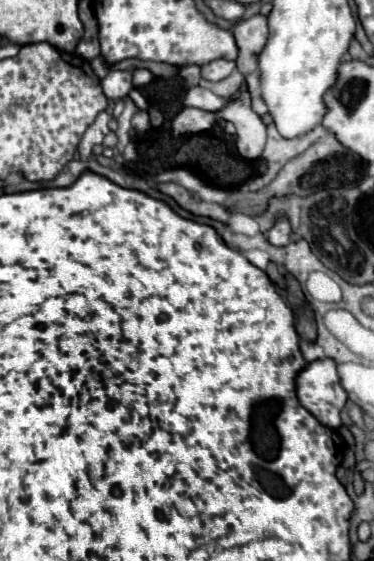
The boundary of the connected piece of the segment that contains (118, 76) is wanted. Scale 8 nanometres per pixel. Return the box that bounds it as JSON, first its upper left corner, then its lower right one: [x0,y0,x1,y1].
[101,69,133,99]

